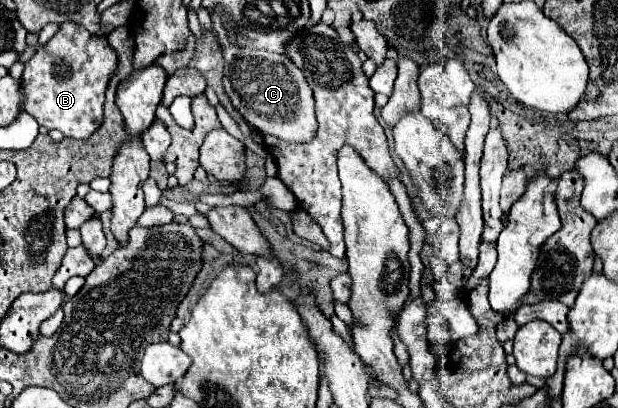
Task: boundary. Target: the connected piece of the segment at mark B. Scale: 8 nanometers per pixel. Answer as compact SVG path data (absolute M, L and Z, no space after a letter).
M63 23L59 31L45 45L41 45L35 51L35 55L25 63L25 69L21 75L21 91L25 101L21 103L21 111L35 117L39 125L61 131L65 137L87 139L103 123L105 91L115 71L117 71L117 53L109 47L107 37L91 35L87 29L83 29L77 23Z

